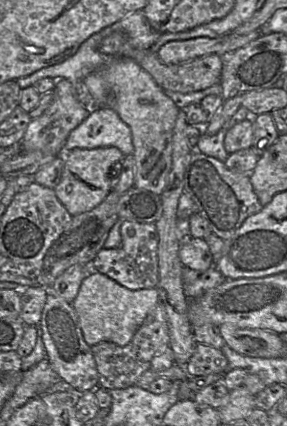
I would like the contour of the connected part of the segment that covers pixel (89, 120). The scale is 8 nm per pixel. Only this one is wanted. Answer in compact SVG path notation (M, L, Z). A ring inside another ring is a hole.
M91 107L88 117L72 130L65 142L64 153L75 148L94 149L101 147L116 147L124 156L134 151L132 132L129 126L110 107Z

